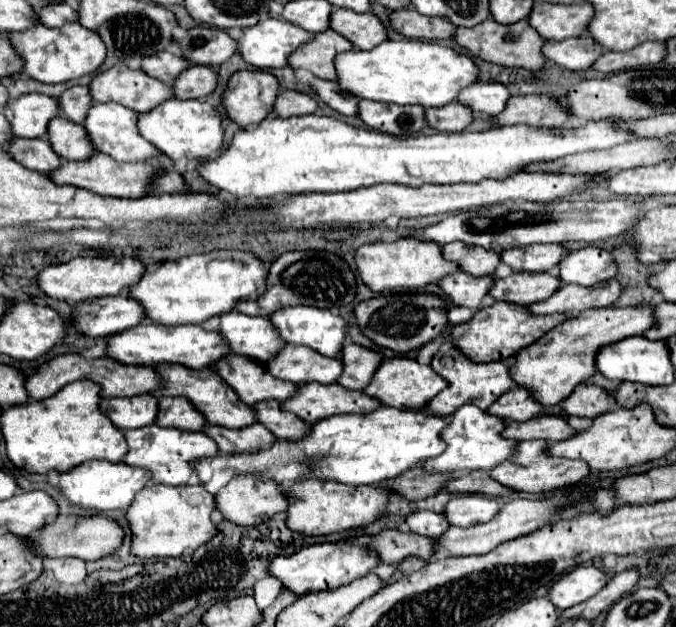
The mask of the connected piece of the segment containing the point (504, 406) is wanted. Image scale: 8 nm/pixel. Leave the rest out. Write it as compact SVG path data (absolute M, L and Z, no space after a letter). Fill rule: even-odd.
M513 387L511 391L503 393L489 409L489 415L495 415L503 421L527 421L535 415L541 415L543 407L531 399L531 393L523 387Z

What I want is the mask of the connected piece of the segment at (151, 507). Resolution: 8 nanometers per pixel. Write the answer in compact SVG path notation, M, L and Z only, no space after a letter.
M147 485L139 491L125 511L125 519L131 529L131 553L141 559L149 557L179 557L195 551L215 535L211 511L215 509L213 495L201 485L171 487L171 485Z

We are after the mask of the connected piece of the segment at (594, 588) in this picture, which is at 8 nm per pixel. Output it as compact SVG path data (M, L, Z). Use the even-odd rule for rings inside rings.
M579 565L553 585L553 589L549 591L549 599L561 611L569 609L599 593L607 585L609 577L609 571L597 569L595 565Z

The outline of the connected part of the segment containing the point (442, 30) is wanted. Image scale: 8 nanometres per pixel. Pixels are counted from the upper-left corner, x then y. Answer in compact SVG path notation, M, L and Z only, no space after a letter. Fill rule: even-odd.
M413 7L411 9L401 9L391 13L391 23L393 29L403 33L405 37L415 37L423 41L447 41L453 39L455 35L455 25L443 17L427 17L419 15Z

